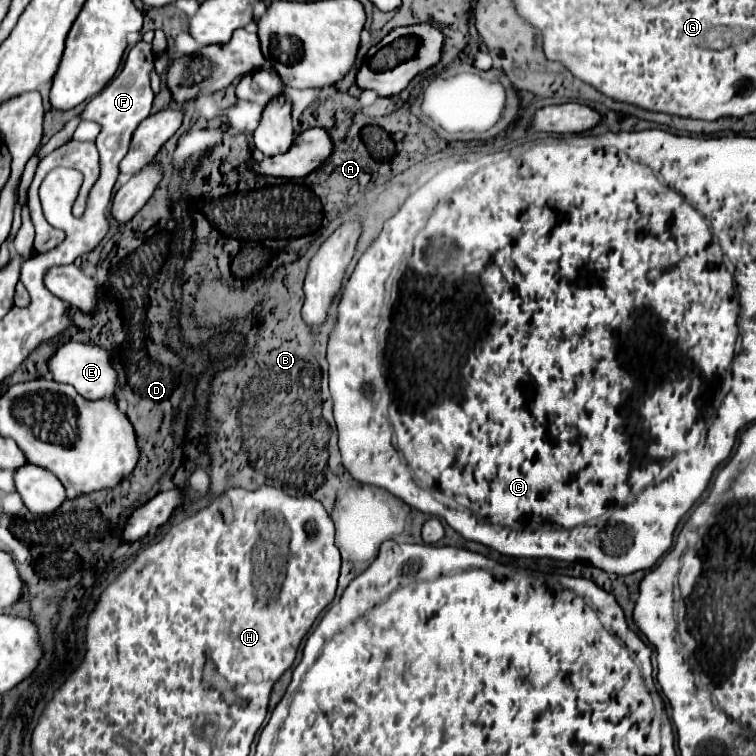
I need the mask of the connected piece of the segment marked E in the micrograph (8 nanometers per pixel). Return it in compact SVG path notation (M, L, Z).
M68 341L52 355L52 359L48 361L48 367L50 367L50 373L52 373L54 381L68 383L68 385L76 387L76 391L82 397L104 399L104 397L114 397L116 395L118 373L116 373L114 365L112 365L112 359L110 359L108 351L104 347Z

